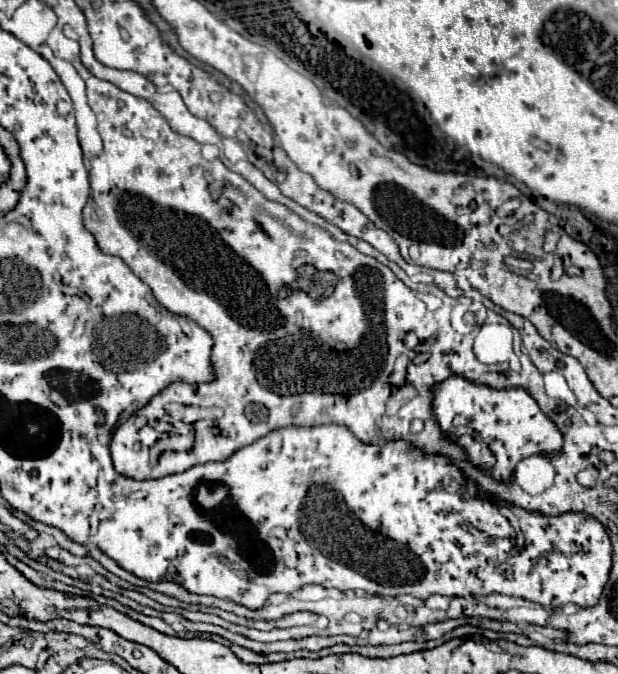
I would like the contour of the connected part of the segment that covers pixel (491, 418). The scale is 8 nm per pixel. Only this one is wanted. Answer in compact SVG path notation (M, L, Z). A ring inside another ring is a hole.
M452 375L442 383L432 387L432 411L442 433L464 449L468 461L490 473L496 481L510 481L516 465L532 455L554 457L562 449L562 433L558 427L542 413L538 403L522 387L494 389L490 385L478 385L460 375ZM474 385L474 389L466 389ZM484 451L490 451L494 465L488 467L482 461Z

